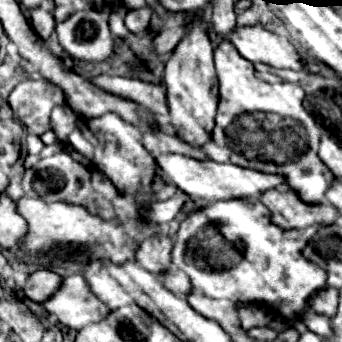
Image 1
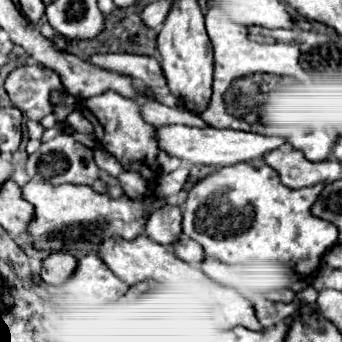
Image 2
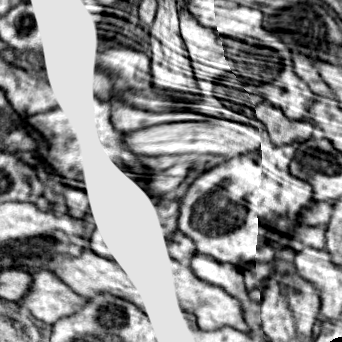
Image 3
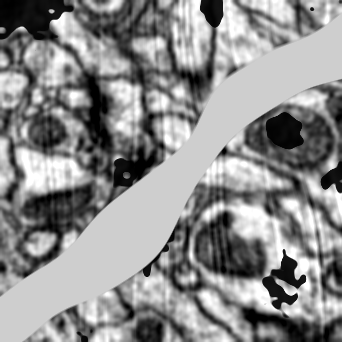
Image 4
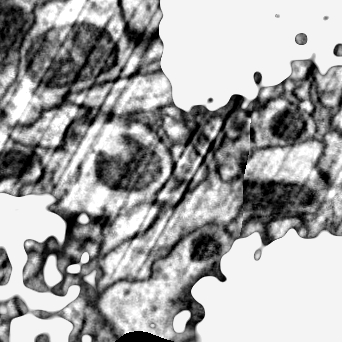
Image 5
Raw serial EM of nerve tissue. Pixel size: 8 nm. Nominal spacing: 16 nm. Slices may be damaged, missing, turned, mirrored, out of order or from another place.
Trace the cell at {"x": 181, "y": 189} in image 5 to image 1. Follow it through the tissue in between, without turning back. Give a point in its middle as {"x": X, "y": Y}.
{"x": 175, "y": 281}

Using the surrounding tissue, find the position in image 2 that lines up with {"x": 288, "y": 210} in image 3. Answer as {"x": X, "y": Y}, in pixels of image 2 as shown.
{"x": 308, "y": 251}

